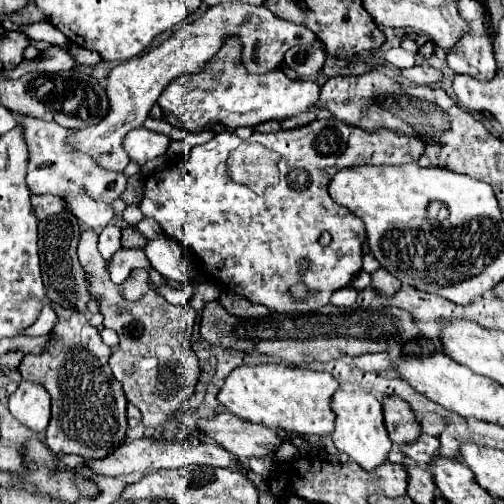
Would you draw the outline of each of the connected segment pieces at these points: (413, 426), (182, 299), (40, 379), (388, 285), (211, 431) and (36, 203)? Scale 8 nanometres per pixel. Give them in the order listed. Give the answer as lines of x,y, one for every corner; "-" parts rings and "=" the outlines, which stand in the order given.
390,396
384,400
382,406
384,406
384,424
394,444
412,444
416,442
416,438
420,438
422,430
408,402
404,402
398,396
=
185,284
185,286
164,286
164,288
158,288
158,286
152,286
158,294
162,294
170,304
174,305
187,305
188,301
193,296
194,290
191,284
=
52,304
52,308
58,314
58,322
50,334
50,344
48,348
34,356
28,354
20,362
18,370
24,380
36,382
44,386
52,398
52,418
46,430
46,444
52,448
56,454
78,454
82,458
104,458
112,454
114,446
124,442
126,438
126,398
122,392
122,386
114,380
112,370
108,366
110,358
110,346
106,346
94,326
90,326
88,318
84,314
78,314
76,310
68,310
62,306
=
380,268
372,274
372,288
378,292
378,294
396,294
396,290
400,290
400,280
394,278
388,270
=
220,412
214,418
202,418
198,420
198,426
206,436
214,438
222,448
242,460
276,454
276,450
284,444
284,438
276,430
244,422
244,418
236,418
230,412
=
32,194
32,210
38,220
44,220
48,216
64,212
64,198
52,196
52,194
48,194
48,196
34,196

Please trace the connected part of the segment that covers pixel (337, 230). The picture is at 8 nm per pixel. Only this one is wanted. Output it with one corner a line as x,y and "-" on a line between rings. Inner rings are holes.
336,118
314,120
308,126
294,130
280,130
274,134
254,132
248,140
240,140
234,132
220,132
210,142
194,146
188,158
178,158
162,172
154,172
144,182
144,200
140,210
146,218
154,218
164,234
192,250
202,262
208,279
218,280
230,292
246,296
254,304
264,304
274,312
312,312
328,304
334,290
344,288
362,270
362,242
366,238
364,222
350,210
332,204
328,184
332,176
350,166
388,166
416,162
422,154
424,142
406,138
396,132
378,130
368,134
360,128
346,126
-
320,232
328,232
332,242
324,248
318,244
-
308,258
310,266
300,276
298,260
-
296,282
304,282
310,296
298,300
290,294

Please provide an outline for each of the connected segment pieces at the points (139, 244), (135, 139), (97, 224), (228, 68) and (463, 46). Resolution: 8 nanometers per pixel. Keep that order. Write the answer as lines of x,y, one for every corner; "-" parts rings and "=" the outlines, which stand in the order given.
132,226
122,230
122,248
136,248
136,250
144,250
148,244
148,240
=
134,128
126,134
124,138
124,148
130,156
130,160
138,162
140,166
144,166
148,160
164,156
166,150
170,146
170,138
152,130
142,128
=
86,196
66,198
66,210
72,212
80,222
84,222
92,230
102,230
114,216
110,204
94,202
=
236,38
228,40
216,58
206,64
200,74
182,74
174,78
158,104
166,116
174,116
190,132
200,132
221,123
227,128
258,126
268,120
286,120
302,112
308,112
320,96
320,88
310,80
290,80
282,70
272,70
268,74
248,74
240,64
240,42
=
468,32
458,46
448,52
448,66
476,80
492,80
496,76
496,60
488,34

